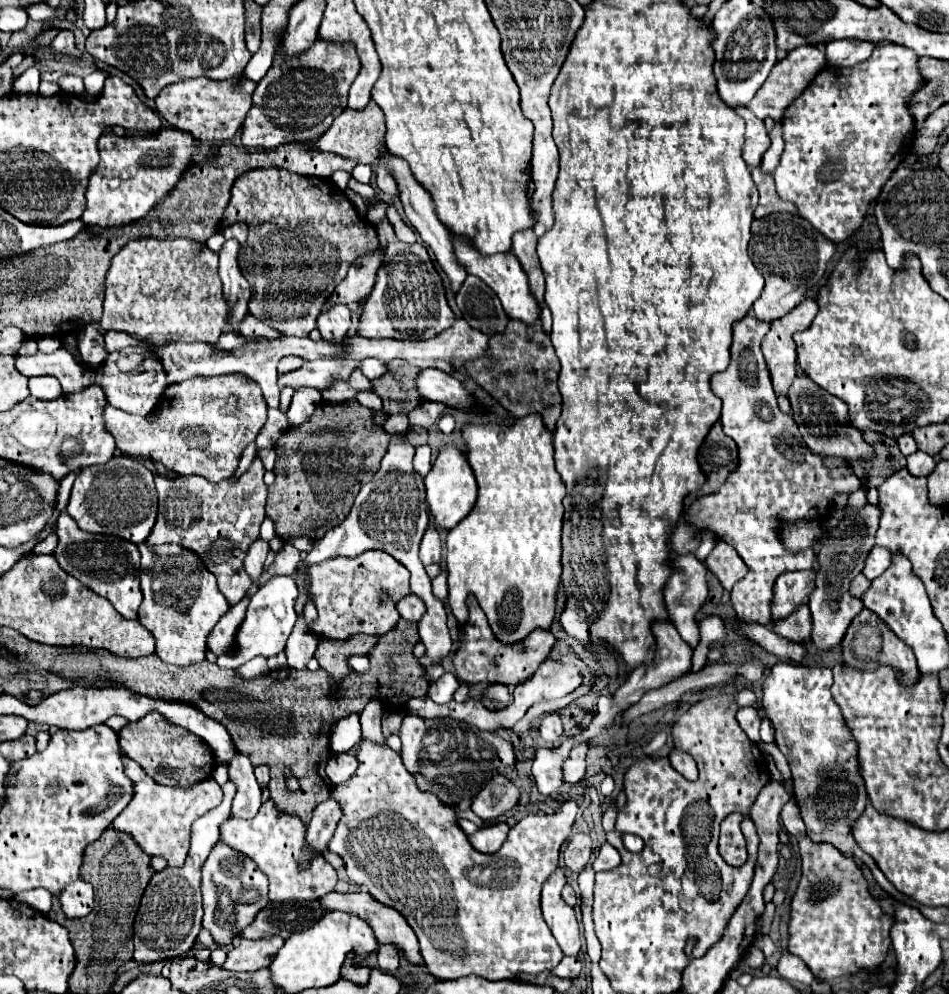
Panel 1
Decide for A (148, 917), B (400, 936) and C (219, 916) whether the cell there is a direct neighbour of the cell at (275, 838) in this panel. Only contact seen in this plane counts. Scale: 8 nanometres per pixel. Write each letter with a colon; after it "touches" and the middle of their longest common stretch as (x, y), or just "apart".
A: touches (221, 824)
B: touches (326, 894)
C: touches (253, 861)

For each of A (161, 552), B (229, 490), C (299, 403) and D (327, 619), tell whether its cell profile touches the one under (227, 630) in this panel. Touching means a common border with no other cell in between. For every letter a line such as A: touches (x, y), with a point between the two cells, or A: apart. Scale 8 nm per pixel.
A: touches (213, 627)
B: touches (238, 601)
C: apart
D: apart

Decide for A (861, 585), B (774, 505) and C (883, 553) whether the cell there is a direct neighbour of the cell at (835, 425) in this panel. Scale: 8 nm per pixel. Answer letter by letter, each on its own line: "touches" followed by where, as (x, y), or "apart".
A: apart
B: touches (810, 448)
C: apart

